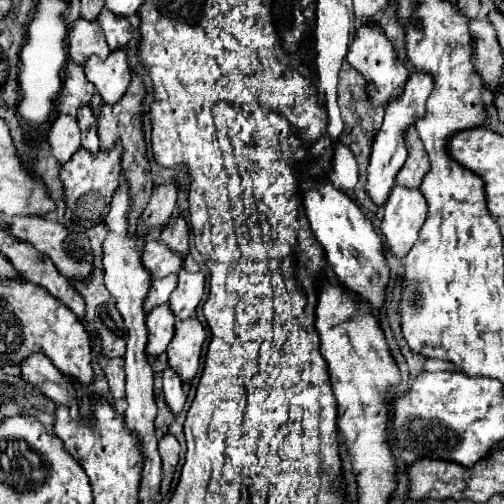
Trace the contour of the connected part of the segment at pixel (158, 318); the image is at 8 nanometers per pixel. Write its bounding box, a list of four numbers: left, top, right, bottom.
[146,303,176,357]

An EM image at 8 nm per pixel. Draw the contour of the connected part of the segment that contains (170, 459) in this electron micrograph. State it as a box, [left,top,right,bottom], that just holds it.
[158,435,180,495]

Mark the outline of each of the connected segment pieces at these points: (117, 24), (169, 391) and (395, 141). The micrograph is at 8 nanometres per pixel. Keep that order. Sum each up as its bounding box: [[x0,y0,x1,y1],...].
[[98,7,134,51],[162,367,186,413],[366,71,432,207]]

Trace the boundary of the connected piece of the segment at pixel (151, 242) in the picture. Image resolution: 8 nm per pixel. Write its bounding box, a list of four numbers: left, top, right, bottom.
[144,239,182,279]

